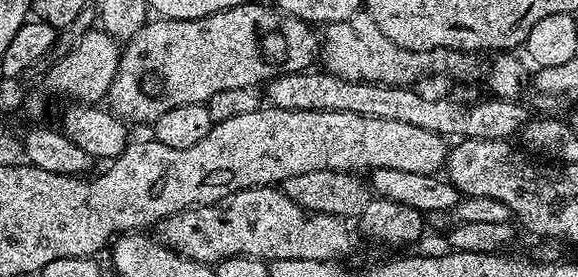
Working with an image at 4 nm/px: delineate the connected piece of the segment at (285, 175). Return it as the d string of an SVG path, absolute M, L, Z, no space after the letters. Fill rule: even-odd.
M260 107L253 113L243 113L238 117L231 117L226 121L214 123L211 126L209 133L205 137L201 137L197 144L188 149L174 149L169 145L164 145L154 140L147 138L147 141L135 143L128 142L127 147L121 155L110 162L110 167L106 173L99 177L89 179L81 178L80 176L71 176L67 183L77 183L79 187L87 187L87 191L91 191L91 195L95 195L95 199L103 199L103 203L115 203L115 199L155 199L155 203L163 203L163 199L167 199L167 203L171 203L171 199L183 199L183 191L191 191L191 187L211 187L211 199L203 199L205 204L217 203L230 195L234 195L238 191L243 191L246 188L276 186L288 180L289 177L303 176L309 172L319 171L372 171L377 168L400 169L402 172L425 173L426 175L436 174L440 172L446 164L447 145L442 136L433 133L431 130L420 129L415 125L409 125L408 122L385 121L384 118L362 117L361 114L345 113L344 111L301 111L301 110L281 110L280 107Z

